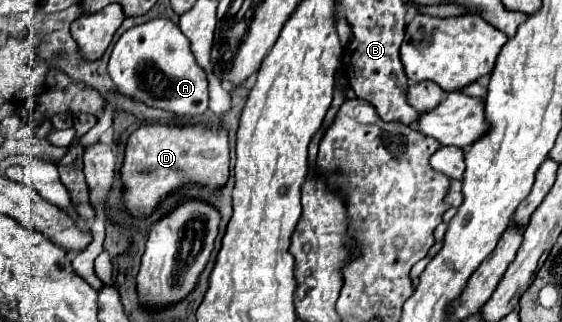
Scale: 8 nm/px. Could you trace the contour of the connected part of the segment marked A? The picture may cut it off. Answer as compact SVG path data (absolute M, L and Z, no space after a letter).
M152 19L128 29L112 49L108 73L120 93L142 101L148 107L180 115L200 115L208 109L206 75L196 67L196 61L192 61L188 39L184 39L180 27L170 19Z

